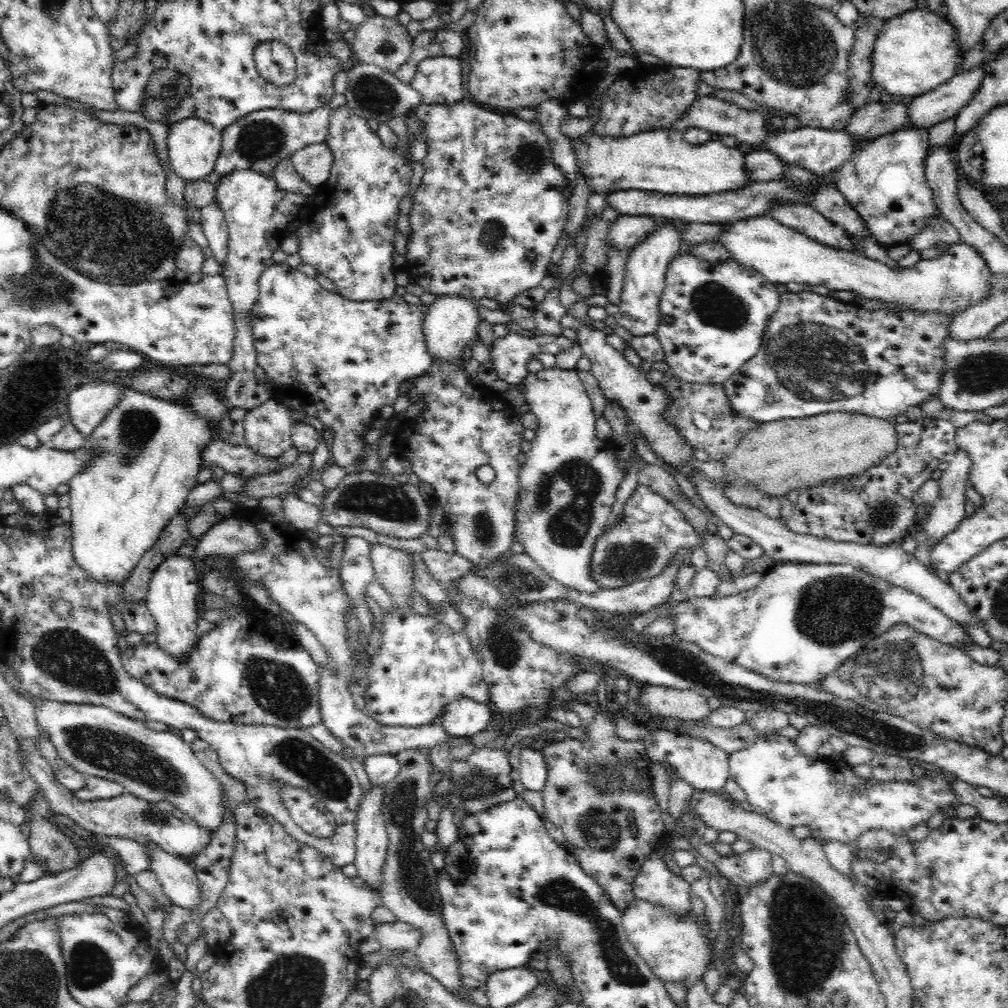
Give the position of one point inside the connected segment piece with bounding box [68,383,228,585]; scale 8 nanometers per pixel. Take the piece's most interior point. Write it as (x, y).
(146, 452)

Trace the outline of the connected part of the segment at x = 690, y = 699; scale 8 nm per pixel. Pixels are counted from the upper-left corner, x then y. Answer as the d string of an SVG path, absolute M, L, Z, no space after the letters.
M648 685L642 692L642 706L652 714L696 721L709 716L707 698L694 689L672 689L665 686Z

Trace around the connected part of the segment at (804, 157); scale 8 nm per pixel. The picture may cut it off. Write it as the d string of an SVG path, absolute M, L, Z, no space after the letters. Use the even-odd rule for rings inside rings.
M770 127L765 132L766 148L773 152L784 163L796 164L800 168L808 170L818 177L829 176L830 173L839 168L856 149L863 148L874 140L854 141L854 137L846 134L843 130L832 131L812 127L800 127L795 131L779 131L777 128ZM775 131L776 135L772 133Z

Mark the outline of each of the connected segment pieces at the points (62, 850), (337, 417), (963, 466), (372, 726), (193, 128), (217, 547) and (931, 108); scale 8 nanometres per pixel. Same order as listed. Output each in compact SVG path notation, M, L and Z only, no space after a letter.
M40 785L33 793L25 806L31 828L28 840L32 845L32 853L38 857L38 863L46 867L48 874L74 868L80 864L76 857L80 847L72 843L74 840L50 820L51 807Z
M287 262L274 263L269 266L262 274L260 274L260 282L257 283L257 288L260 289L260 294L257 295L257 300L249 310L250 327L253 334L253 348L256 348L256 362L264 368L268 373L268 378L271 382L274 382L276 390L278 392L292 392L292 386L296 386L296 374L300 374L300 402L298 400L286 400L281 402L286 404L289 412L300 411L304 415L315 416L322 420L324 426L332 426L334 428L334 460L336 464L346 468L348 472L354 472L354 468L348 468L348 464L352 464L364 450L364 442L356 442L356 434L358 430L362 430L364 426L368 426L372 422L374 416L382 406L392 406L399 393L402 390L402 382L408 380L411 377L419 377L421 374L428 372L431 367L432 357L428 354L428 347L425 344L424 332L422 332L422 320L426 318L428 306L420 303L418 305L409 305L403 299L396 294L390 299L384 299L380 301L364 301L354 302L352 299L344 298L342 295L330 293L326 291L321 285L318 284L316 279L308 277L296 268L292 268Z
M958 447L954 457L948 461L946 470L942 471L937 480L938 495L931 507L931 514L925 524L928 534L929 550L944 534L952 533L956 527L967 517L970 506L964 490L968 484L970 466L972 461L968 453Z
M317 664L319 668L319 710L321 722L332 736L340 742L356 758L366 760L374 755L396 755L407 750L419 750L420 748L438 748L446 745L448 748L458 748L464 744L472 743L472 737L453 737L444 730L440 721L432 722L430 725L408 727L408 726L384 726L383 723L372 720L362 709L356 708L352 700L352 693L348 691L347 684L331 668Z
M184 118L168 126L167 150L169 162L176 175L184 181L205 179L215 169L215 160L221 149L222 131L200 118Z
M228 518L226 522L212 526L212 530L208 530L201 537L196 545L197 552L192 557L195 563L209 555L232 557L232 554L256 552L264 544L264 538L254 525L246 525L237 518Z
M983 64L971 72L958 72L943 85L930 93L906 100L908 123L916 129L932 128L935 124L957 116L958 112L972 99L978 84L984 80Z

